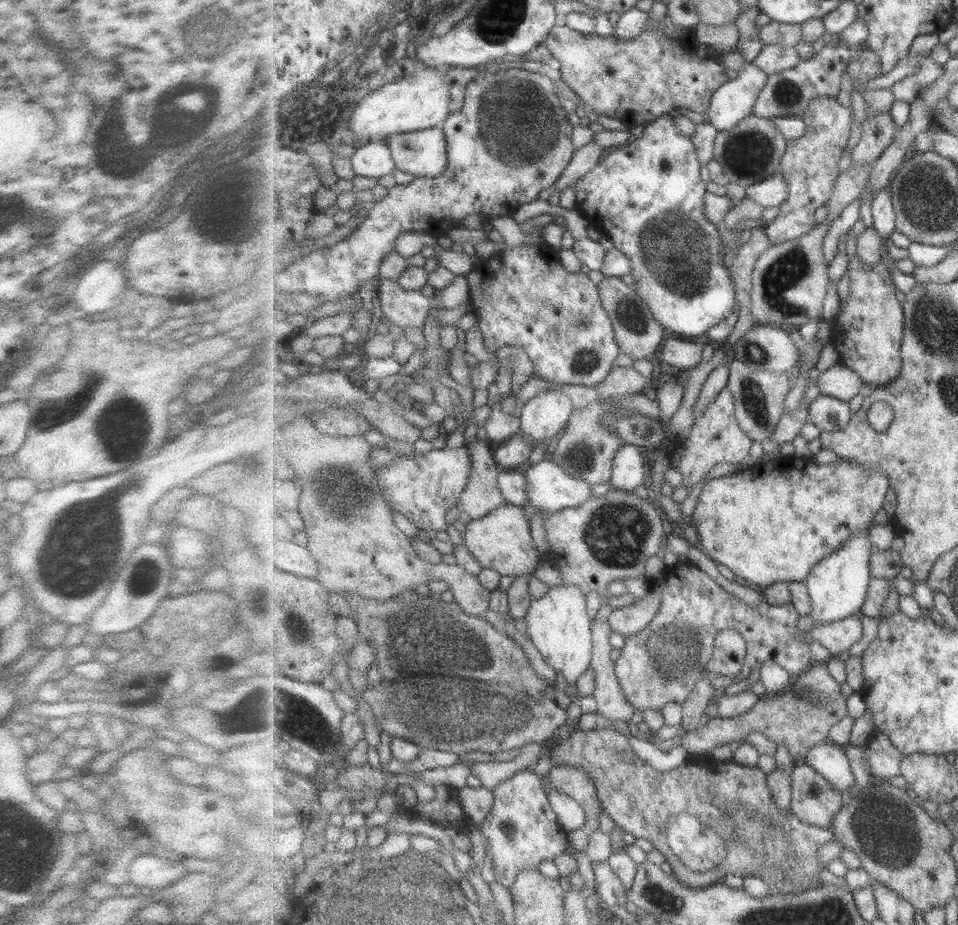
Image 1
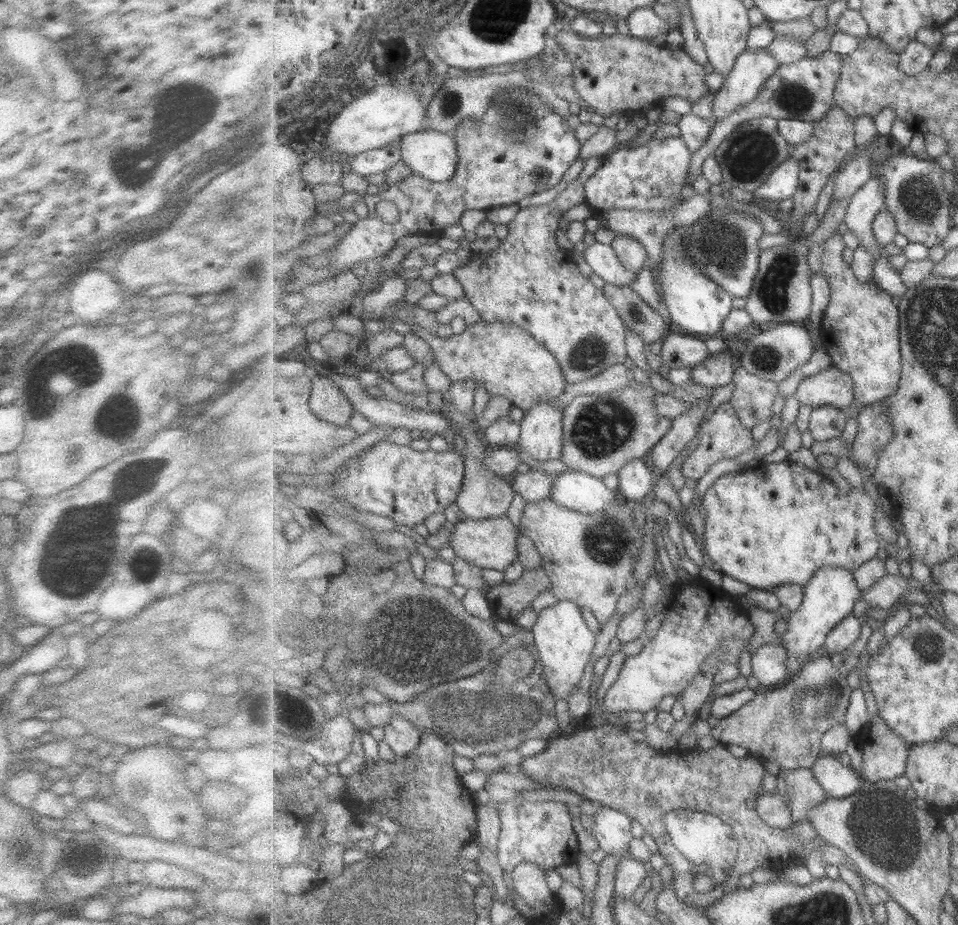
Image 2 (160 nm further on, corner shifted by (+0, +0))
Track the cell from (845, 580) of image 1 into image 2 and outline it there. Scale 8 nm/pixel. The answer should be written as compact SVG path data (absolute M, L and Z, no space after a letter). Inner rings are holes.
M824 566L819 569L811 581L804 586L804 599L801 608L789 617L784 618L786 631L781 635L782 644L787 649L789 660L797 656L805 656L804 664L809 656L822 653L829 633L845 621L853 612L855 602L862 598L860 586L857 584L855 570L847 570L841 566Z

